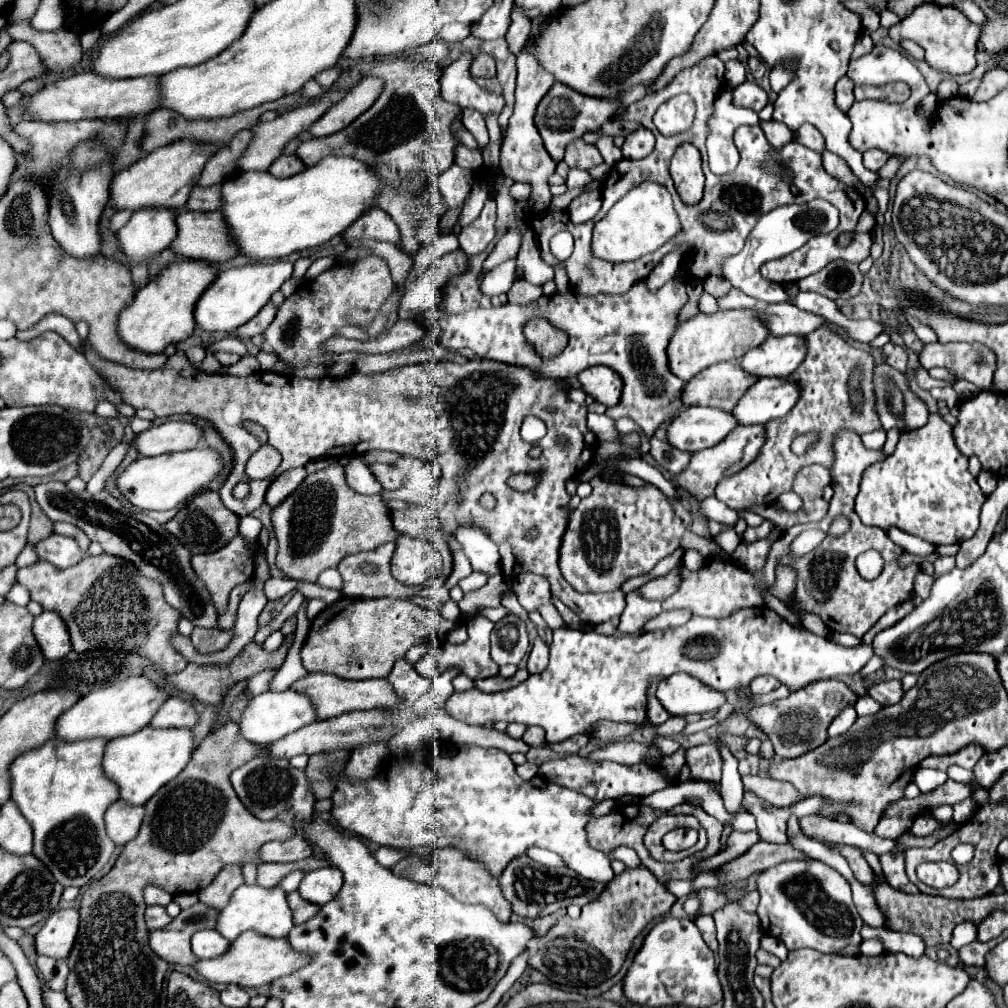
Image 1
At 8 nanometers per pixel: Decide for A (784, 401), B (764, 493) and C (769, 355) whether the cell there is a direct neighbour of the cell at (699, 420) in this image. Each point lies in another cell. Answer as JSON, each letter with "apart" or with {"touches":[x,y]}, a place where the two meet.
{"A":{"touches":[736,417]},"B":"apart","C":"apart"}

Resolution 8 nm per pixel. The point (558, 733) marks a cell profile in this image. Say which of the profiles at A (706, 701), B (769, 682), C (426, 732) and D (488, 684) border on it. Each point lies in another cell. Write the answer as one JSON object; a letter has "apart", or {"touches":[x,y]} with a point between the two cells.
{"A":{"touches":[695,677]},"B":{"touches":[765,674]},"C":{"touches":[458,719]},"D":{"touches":[504,689]}}

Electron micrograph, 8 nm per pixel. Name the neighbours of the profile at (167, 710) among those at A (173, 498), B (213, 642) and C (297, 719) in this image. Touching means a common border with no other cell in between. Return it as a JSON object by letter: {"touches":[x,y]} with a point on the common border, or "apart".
{"A":"apart","B":"apart","C":"apart"}

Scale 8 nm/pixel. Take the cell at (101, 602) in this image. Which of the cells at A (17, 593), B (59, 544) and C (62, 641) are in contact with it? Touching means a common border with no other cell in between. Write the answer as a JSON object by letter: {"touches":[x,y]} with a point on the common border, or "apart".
{"A":{"touches":[26,588]},"B":{"touches":[58,567]},"C":{"touches":[65,625]}}

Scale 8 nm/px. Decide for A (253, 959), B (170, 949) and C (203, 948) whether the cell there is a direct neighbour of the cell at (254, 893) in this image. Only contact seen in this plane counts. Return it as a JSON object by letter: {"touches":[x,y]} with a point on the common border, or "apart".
{"A":{"touches":[260,932]},"B":{"touches":[217,918]},"C":{"touches":[223,935]}}

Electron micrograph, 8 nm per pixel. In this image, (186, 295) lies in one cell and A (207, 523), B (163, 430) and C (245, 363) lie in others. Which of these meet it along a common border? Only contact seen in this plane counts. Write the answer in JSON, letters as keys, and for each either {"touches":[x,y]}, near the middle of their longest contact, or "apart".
{"A":"apart","B":"apart","C":"apart"}

